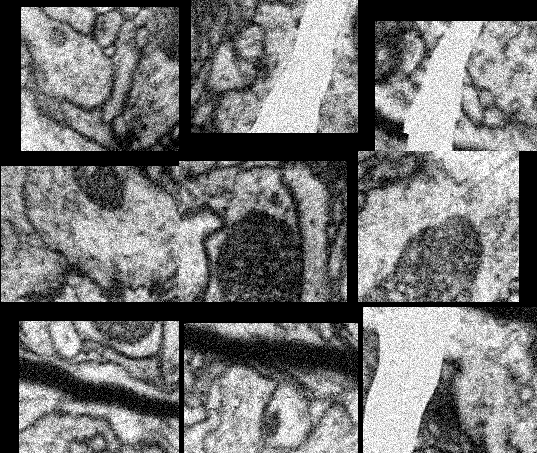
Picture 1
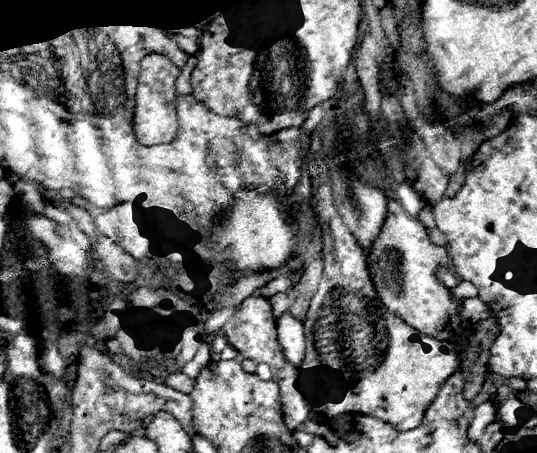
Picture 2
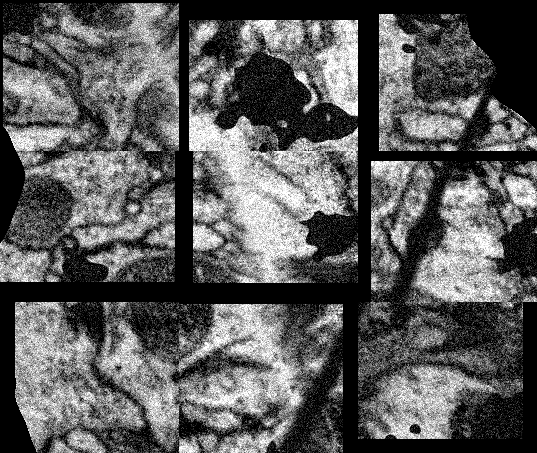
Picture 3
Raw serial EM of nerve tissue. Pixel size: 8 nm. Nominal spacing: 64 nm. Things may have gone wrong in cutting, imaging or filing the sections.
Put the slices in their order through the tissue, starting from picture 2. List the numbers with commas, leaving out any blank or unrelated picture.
2, 3, 1

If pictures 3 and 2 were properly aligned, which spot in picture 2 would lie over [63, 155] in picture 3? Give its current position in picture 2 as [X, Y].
[212, 443]

